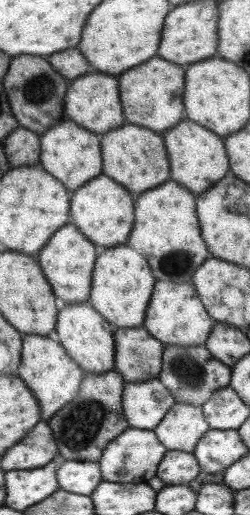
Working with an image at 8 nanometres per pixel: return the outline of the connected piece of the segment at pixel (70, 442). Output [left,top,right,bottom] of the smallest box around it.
[46,371,127,462]

